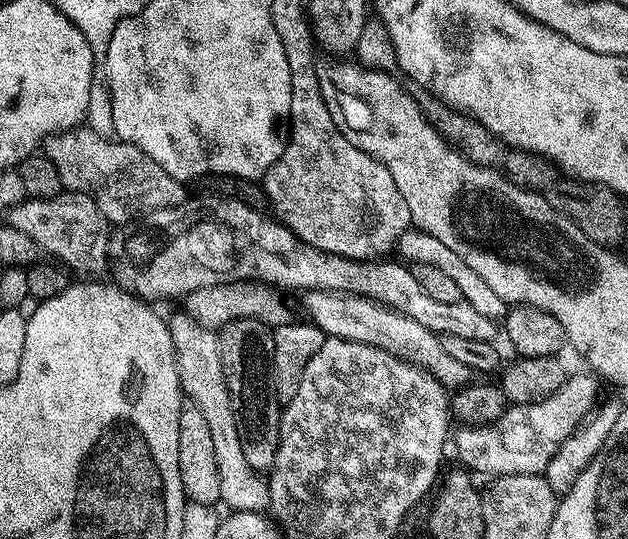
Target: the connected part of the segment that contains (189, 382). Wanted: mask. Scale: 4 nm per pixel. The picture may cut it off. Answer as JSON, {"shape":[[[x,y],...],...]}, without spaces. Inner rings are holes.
{"shape":[[[185,312],[169,318],[169,325],[179,387],[202,412],[209,424],[209,432],[213,432],[213,452],[217,452],[217,472],[221,476],[222,505],[231,506],[229,508],[232,511],[245,513],[266,511],[271,505],[268,479],[256,467],[251,466],[249,460],[245,460],[245,452],[241,448],[243,436],[239,432],[239,423],[235,421],[235,406],[231,403],[229,388],[225,384],[218,333],[201,328]]]}

